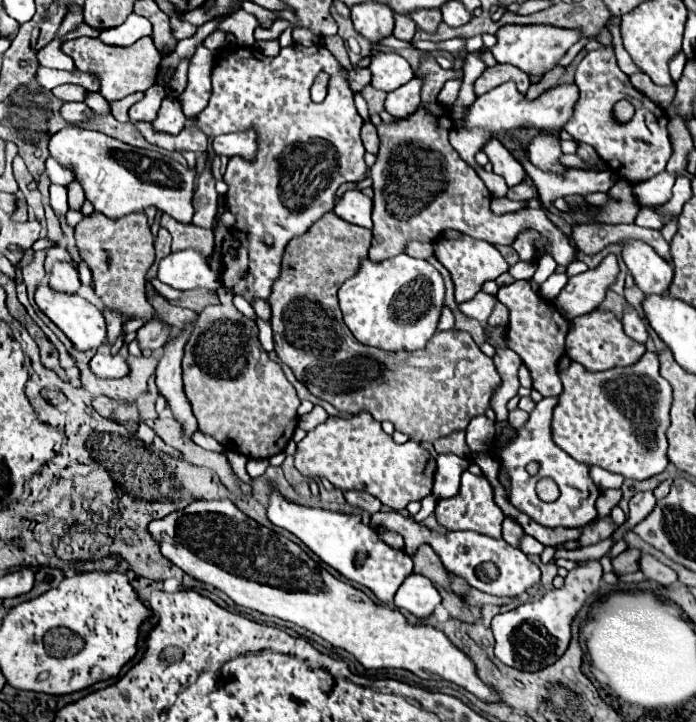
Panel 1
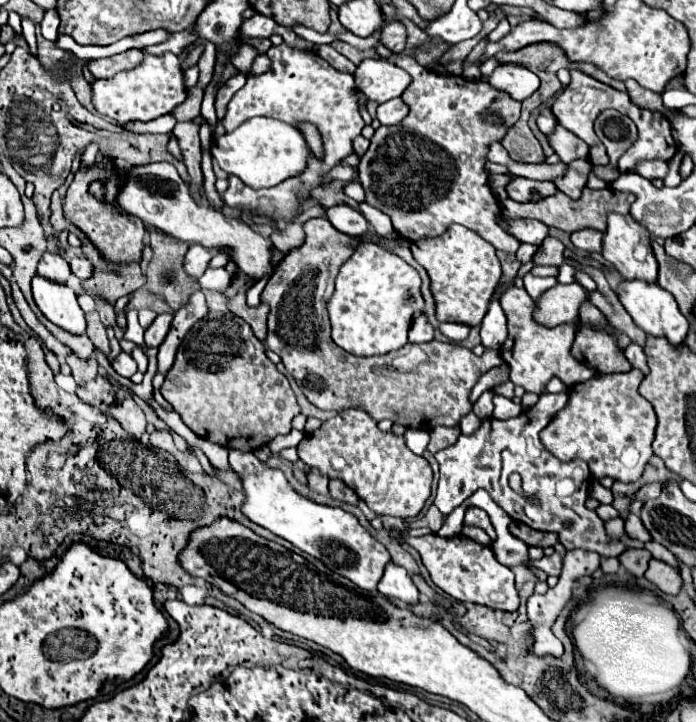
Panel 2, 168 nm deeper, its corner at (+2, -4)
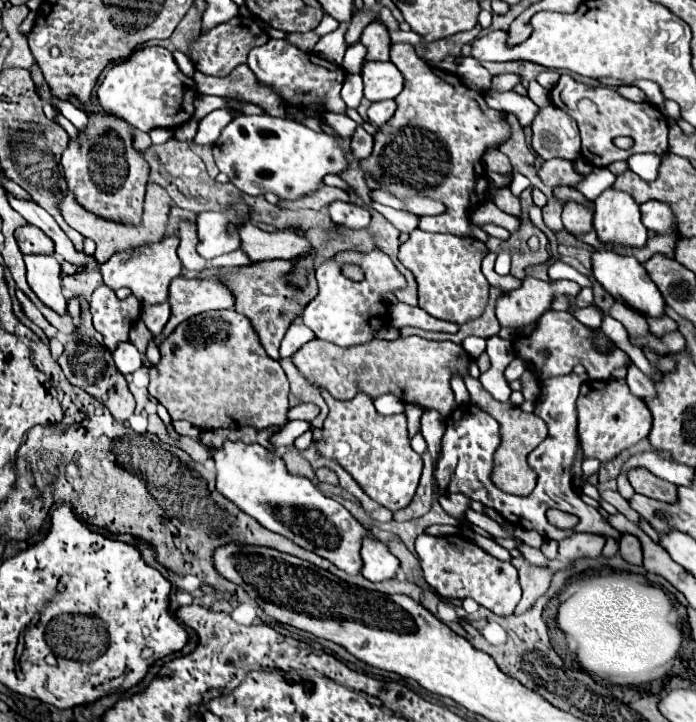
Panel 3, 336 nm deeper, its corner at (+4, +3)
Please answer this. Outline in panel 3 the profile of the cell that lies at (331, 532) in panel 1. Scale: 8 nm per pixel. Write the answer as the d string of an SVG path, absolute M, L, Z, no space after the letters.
M226 440L220 448L210 448L210 452L216 464L216 490L240 510L250 514L264 528L316 552L348 574L362 570L360 536L368 530L342 504L324 496L308 478L290 474L284 460L260 444Z

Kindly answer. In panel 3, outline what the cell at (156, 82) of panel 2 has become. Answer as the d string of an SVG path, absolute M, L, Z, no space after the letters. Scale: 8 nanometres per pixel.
M156 46L140 48L132 56L132 60L112 66L102 84L98 86L100 104L146 134L154 128L172 130L186 124L194 116L196 96L198 90L194 86L194 80L180 72L176 62L172 60L172 54L166 48Z

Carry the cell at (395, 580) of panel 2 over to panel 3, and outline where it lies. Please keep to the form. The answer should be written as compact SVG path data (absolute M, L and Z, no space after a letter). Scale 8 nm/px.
M366 534L362 538L360 554L362 554L362 562L364 562L362 576L372 582L394 578L396 570L400 568L398 558L388 550L386 544L376 540L372 534Z

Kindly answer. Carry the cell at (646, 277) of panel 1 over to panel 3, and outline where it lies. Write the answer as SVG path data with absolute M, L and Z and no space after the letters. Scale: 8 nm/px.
M608 188L594 200L594 230L602 242L642 248L648 230L640 220L640 206L630 194Z

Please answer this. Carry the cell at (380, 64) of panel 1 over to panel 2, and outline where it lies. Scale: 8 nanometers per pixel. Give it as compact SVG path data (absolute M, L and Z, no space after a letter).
M364 59L356 73L356 87L376 103L400 97L410 85L410 75L386 59Z

